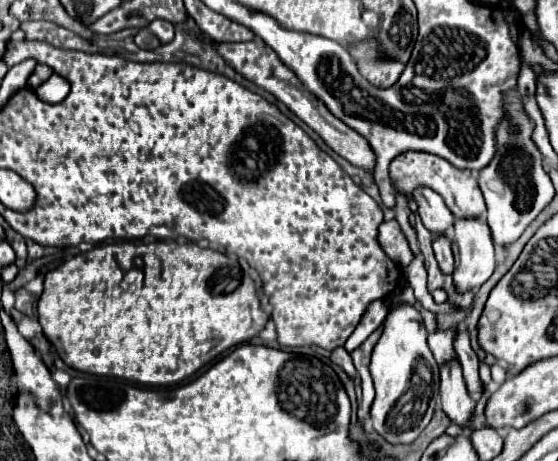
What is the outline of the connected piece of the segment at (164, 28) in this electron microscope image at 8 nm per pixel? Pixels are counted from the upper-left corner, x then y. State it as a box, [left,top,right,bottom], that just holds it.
[147,20,175,44]

